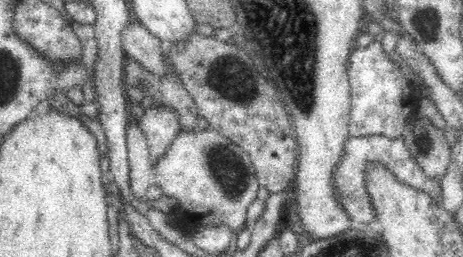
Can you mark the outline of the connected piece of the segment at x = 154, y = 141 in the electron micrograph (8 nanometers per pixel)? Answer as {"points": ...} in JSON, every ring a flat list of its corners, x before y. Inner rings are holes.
{"points":[[147,107,145,108,144,115,138,121,138,126,140,126,140,130,144,132,144,138,146,138,150,154,150,164,152,164,154,169,155,163,168,151,173,139,180,132,178,112,172,109,172,107]]}

